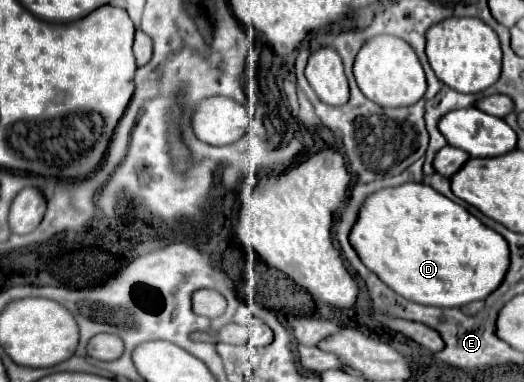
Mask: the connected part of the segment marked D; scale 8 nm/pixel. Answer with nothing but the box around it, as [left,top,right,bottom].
[350,182,508,308]

